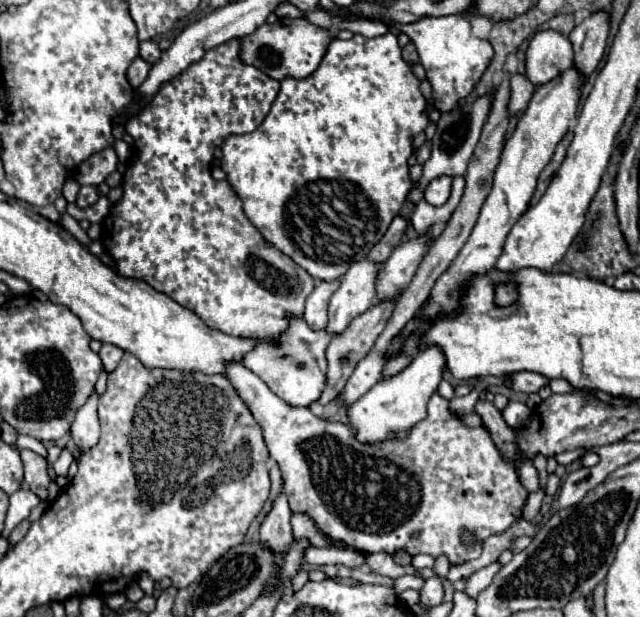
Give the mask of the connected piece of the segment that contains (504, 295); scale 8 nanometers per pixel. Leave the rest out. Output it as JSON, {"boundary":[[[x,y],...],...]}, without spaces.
{"boundary":[[[507,282],[507,284],[499,284],[495,286],[495,304],[497,306],[511,306],[511,302],[517,302],[519,294],[515,284]]]}

